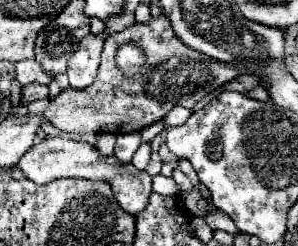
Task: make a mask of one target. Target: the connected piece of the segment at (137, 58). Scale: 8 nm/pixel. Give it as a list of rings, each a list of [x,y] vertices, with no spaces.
[[[123,44],[123,46],[117,50],[115,60],[117,60],[117,66],[121,68],[121,72],[131,78],[131,76],[135,76],[137,70],[141,68],[145,56],[143,56],[143,50],[137,48],[135,44]]]

